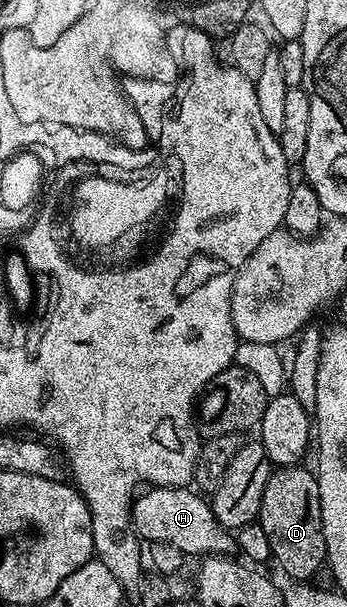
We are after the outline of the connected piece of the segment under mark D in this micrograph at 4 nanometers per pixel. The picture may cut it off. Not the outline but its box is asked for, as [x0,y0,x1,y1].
[257,465,327,580]

